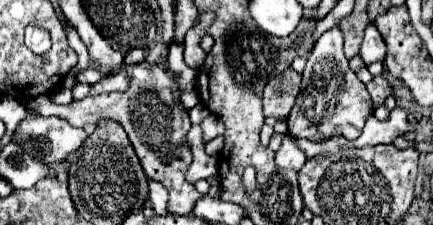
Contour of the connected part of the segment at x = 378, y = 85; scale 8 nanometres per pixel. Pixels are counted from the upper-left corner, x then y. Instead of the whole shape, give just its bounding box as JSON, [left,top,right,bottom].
[367,75,393,109]

